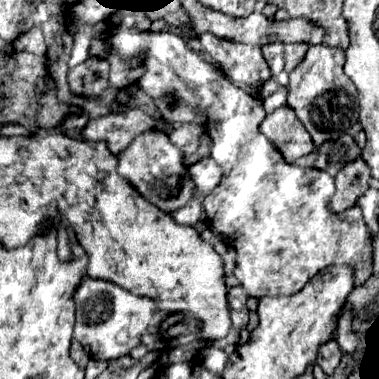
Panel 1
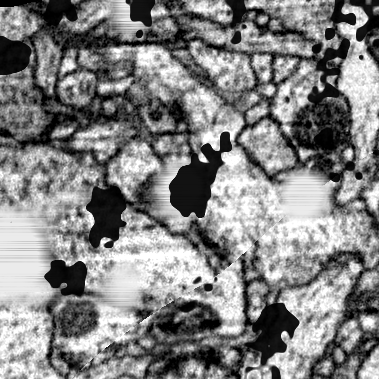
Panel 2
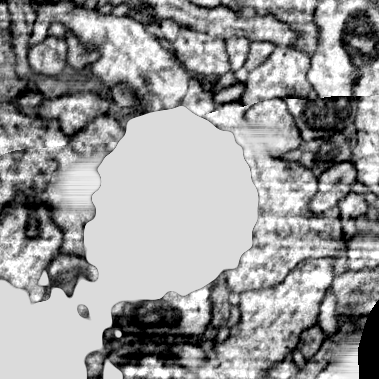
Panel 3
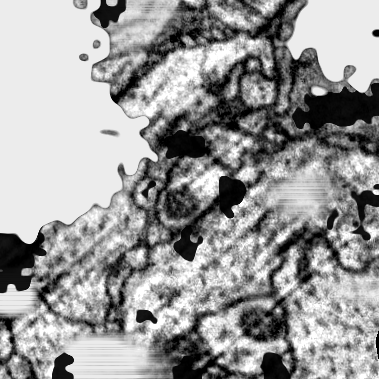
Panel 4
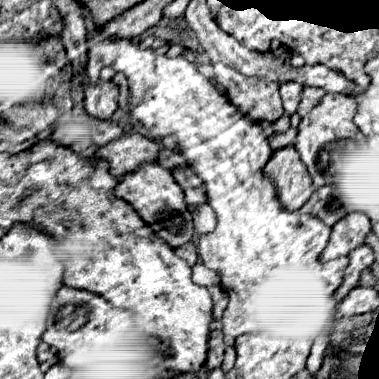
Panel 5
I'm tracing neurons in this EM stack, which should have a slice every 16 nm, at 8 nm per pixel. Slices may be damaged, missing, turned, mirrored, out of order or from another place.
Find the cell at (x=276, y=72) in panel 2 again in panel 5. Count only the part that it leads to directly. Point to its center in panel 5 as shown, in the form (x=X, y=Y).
(x=311, y=97)

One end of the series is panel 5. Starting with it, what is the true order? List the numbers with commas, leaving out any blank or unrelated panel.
5, 4, 3, 1, 2

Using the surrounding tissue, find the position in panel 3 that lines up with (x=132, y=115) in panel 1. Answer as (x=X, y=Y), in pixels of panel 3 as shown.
(x=86, y=99)

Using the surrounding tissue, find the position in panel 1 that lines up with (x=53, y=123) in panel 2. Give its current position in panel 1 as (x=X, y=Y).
(x=65, y=114)

